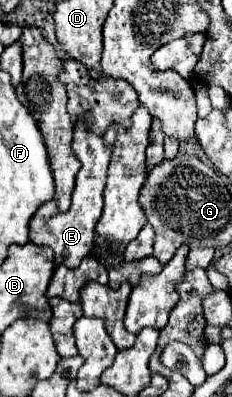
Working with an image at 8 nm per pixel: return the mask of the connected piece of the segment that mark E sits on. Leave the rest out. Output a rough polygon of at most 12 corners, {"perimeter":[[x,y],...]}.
{"perimeter":[[78,119],[72,205],[38,207],[30,241],[78,267],[102,215],[112,147]]}

